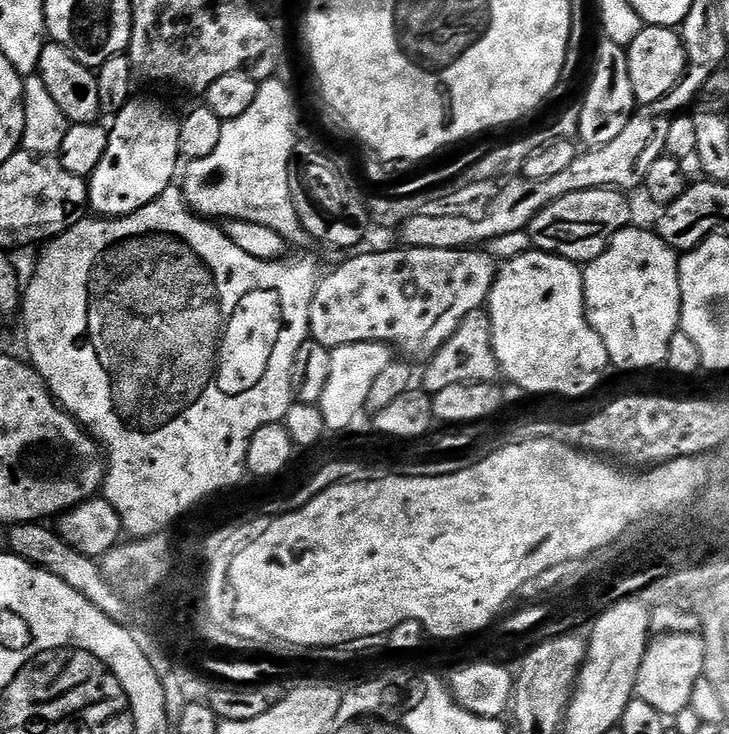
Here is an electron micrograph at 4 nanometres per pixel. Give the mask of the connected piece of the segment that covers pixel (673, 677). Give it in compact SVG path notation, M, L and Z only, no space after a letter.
M669 632L667 636L656 636L651 641L642 658L642 666L638 666L635 699L654 706L663 716L674 718L682 710L689 708L694 694L694 686L704 675L705 641L699 635L691 632Z

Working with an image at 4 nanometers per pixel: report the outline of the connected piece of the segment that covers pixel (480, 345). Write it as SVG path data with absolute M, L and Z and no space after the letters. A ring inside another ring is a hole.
M484 308L474 310L474 314L466 314L462 318L462 326L450 334L450 338L423 365L423 391L435 394L446 390L446 386L459 384L496 384L502 373L498 366L498 358L492 345L492 327L490 318Z

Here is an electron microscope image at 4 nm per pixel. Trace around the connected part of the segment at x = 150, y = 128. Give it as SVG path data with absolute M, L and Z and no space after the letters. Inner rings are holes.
M134 98L112 118L101 162L88 178L91 211L102 218L129 216L148 205L173 185L180 163L180 123L165 108L148 100Z

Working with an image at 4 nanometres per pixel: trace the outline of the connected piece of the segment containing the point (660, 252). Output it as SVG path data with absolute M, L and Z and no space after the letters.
M629 226L624 228L618 234L614 234L614 238L608 243L608 249L605 250L599 258L591 261L583 269L584 274L584 311L588 313L588 321L592 329L598 334L598 338L602 338L602 342L608 351L608 358L613 369L625 368L628 372L640 372L643 368L656 368L665 363L668 358L668 347L670 346L670 338L674 338L674 334L680 327L680 303L682 302L682 290L680 289L680 261L676 249L671 248L661 236L656 235L655 231L644 228L635 228Z

